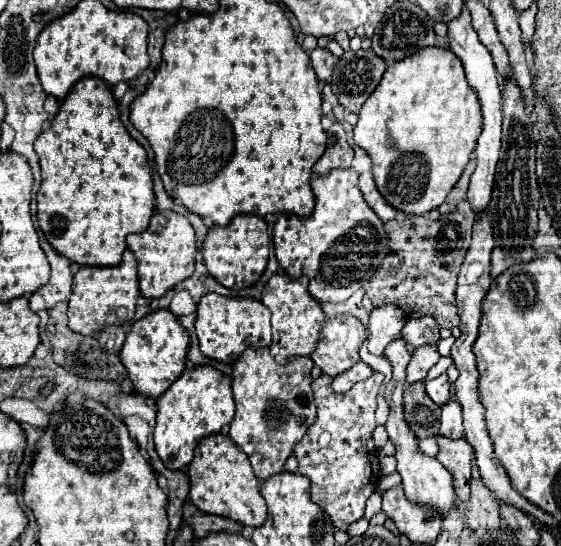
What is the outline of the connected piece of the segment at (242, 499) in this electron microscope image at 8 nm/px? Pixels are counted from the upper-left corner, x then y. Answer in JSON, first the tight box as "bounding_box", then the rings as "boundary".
{"bounding_box":[188,434,266,528],"boundary":[[[214,434],[204,438],[196,446],[194,460],[188,466],[190,476],[190,500],[192,504],[216,516],[232,518],[240,526],[256,528],[266,522],[266,502],[260,496],[260,480],[254,476],[254,470],[248,462],[248,456],[230,440],[230,436]]]}

